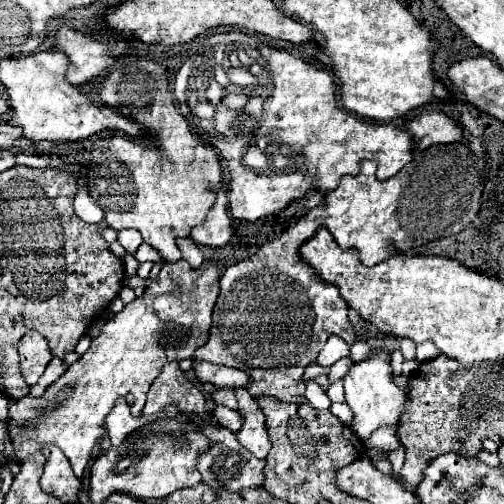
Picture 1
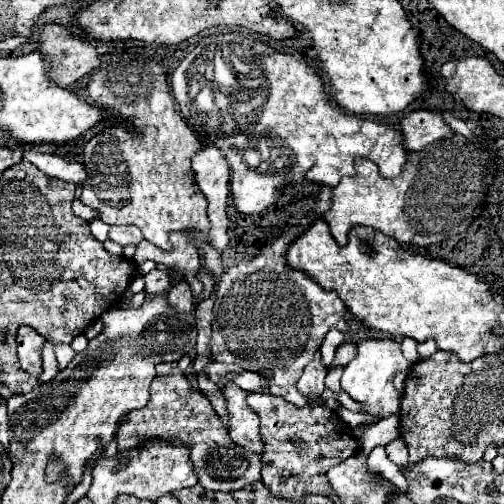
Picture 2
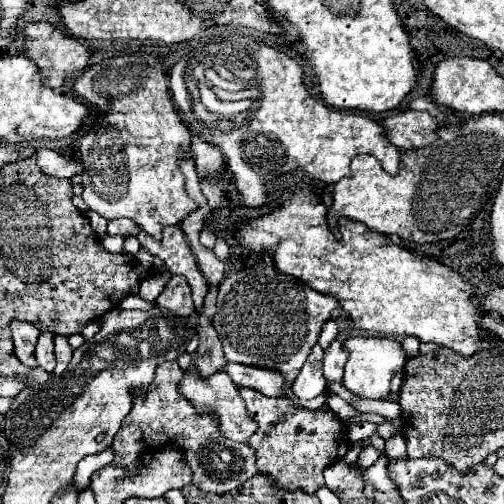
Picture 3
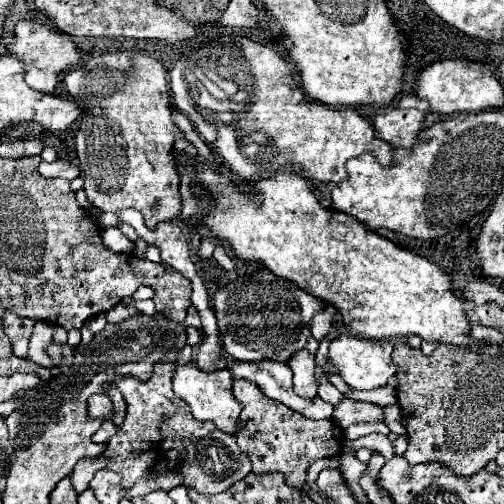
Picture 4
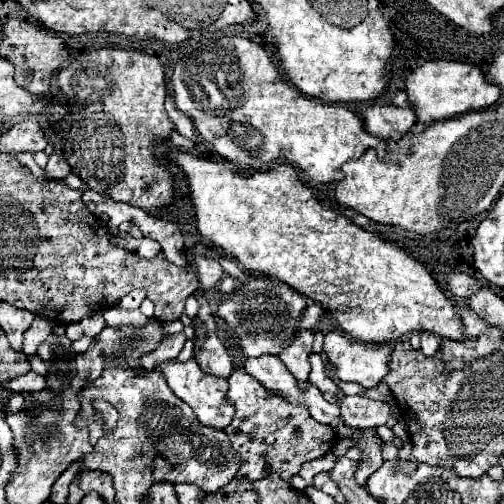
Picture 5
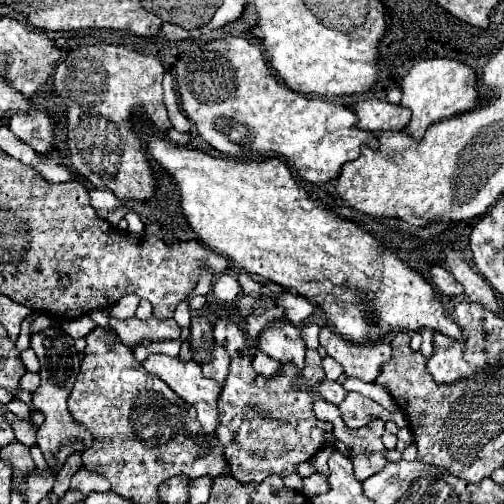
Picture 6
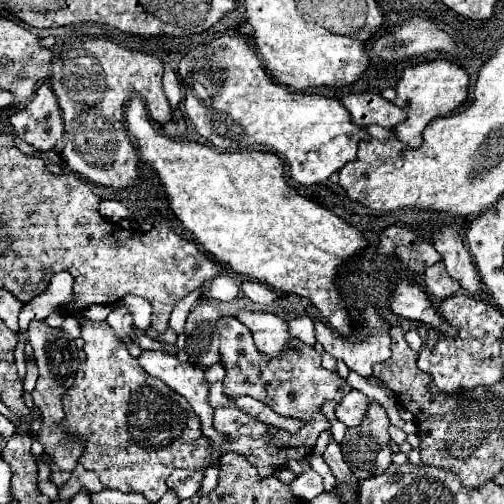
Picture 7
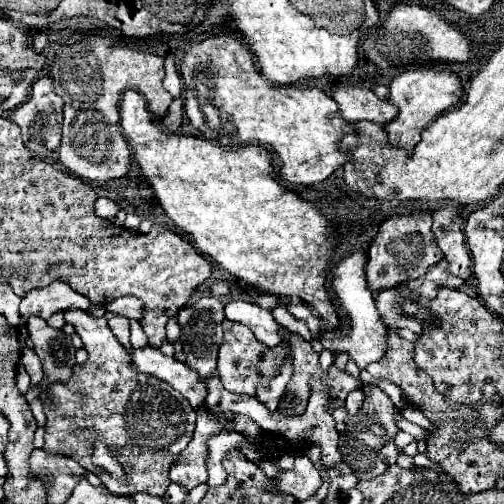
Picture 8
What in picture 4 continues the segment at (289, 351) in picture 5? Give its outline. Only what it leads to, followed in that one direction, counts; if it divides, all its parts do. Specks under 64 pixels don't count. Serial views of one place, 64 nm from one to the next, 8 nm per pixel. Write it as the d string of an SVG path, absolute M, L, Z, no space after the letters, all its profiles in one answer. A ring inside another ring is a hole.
M310 338L304 352L298 352L288 362L290 370L294 372L294 392L304 400L310 400L318 394L316 352L318 352L318 340Z

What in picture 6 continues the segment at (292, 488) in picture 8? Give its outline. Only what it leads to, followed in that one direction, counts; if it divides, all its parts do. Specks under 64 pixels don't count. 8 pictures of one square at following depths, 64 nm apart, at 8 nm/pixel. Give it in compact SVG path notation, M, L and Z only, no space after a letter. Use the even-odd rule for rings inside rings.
M312 474L310 478L304 478L304 490L302 490L302 494L306 494L308 498L324 494L328 490L330 490L330 486L328 486L328 478L326 476Z

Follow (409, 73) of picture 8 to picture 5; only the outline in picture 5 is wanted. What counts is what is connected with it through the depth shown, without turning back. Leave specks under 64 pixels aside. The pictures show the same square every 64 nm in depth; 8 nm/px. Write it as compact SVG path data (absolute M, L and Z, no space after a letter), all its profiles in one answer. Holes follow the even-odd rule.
M430 60L418 70L414 70L406 80L408 100L414 104L418 122L426 124L430 120L444 120L464 112L482 110L492 106L500 98L500 88L492 84L482 68L476 64L466 64L458 60Z

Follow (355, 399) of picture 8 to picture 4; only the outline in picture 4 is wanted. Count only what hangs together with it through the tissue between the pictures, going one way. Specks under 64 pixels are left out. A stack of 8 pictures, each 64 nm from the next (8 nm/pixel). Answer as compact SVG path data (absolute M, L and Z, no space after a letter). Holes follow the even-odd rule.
M342 398L334 406L334 420L340 424L340 428L348 428L358 422L382 422L384 412L376 404L366 404L366 402L354 402L348 398Z

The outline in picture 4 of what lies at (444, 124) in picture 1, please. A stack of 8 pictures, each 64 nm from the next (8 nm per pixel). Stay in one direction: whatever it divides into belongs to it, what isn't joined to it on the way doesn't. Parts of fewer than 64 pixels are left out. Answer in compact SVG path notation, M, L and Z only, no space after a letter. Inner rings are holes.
M382 110L374 118L374 128L376 136L386 140L392 146L402 146L402 148L412 148L418 144L418 134L424 130L426 122L426 112L420 110Z

